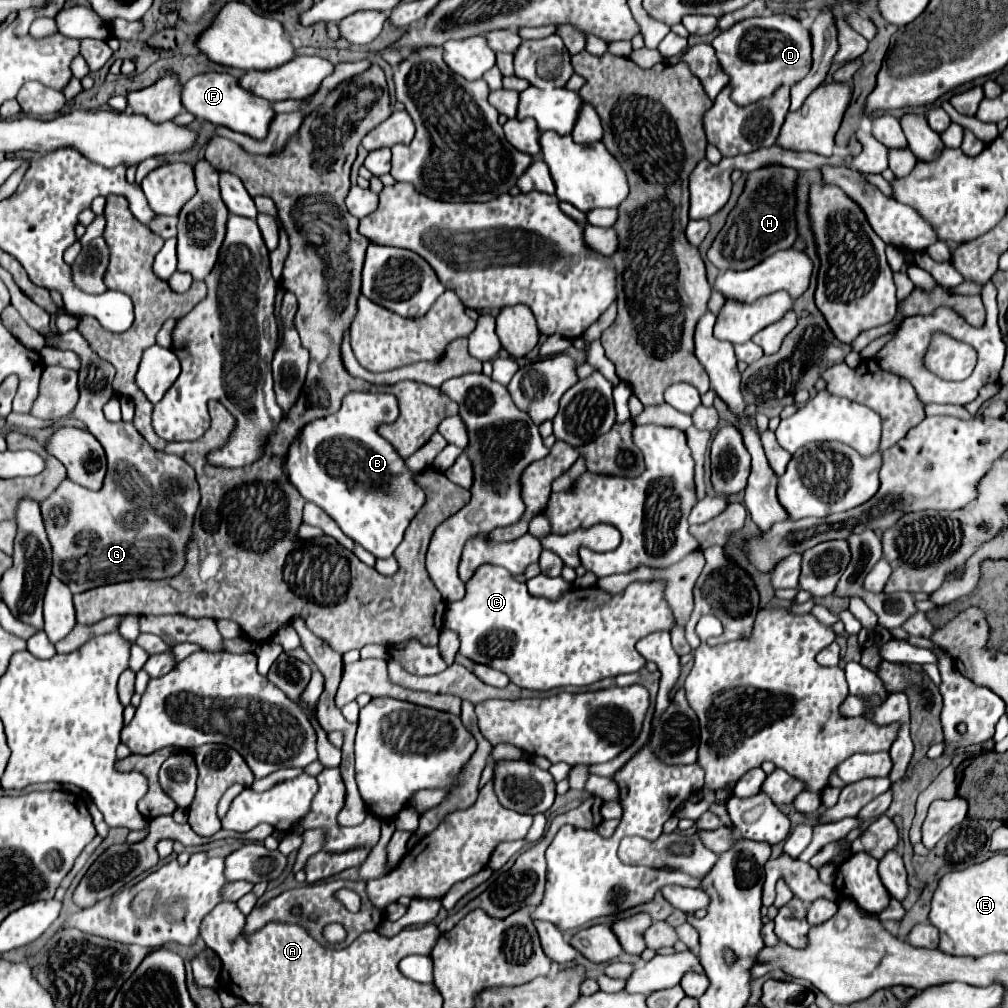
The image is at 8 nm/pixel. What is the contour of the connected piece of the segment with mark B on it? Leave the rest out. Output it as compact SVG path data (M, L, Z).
M353 392L343 398L343 406L333 416L315 420L303 428L299 438L291 444L287 456L287 470L291 482L297 486L301 496L307 502L317 504L325 510L331 520L359 546L369 550L375 558L391 558L409 522L415 518L417 510L423 508L425 492L417 484L419 472L407 470L405 458L377 434L377 426L394 422L399 416L397 400L391 394L371 394L371 392Z

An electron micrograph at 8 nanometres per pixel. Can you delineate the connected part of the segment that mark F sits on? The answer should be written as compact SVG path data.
M207 72L207 74L199 74L191 80L187 80L183 84L183 94L181 94L183 106L187 112L195 114L201 120L207 120L211 124L217 126L225 126L229 130L247 134L255 140L263 140L269 132L269 126L275 118L275 110L271 106L271 102L253 96L251 92L243 90L237 82L237 78L233 78L231 74L221 74L221 72Z

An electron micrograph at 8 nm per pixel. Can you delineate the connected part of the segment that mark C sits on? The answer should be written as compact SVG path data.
M483 564L479 566L479 570L473 574L473 578L465 584L467 586L467 594L465 598L457 600L457 602L449 602L447 604L447 612L445 612L445 628L453 630L459 634L459 640L461 640L461 648L459 648L459 654L473 660L475 664L485 664L485 666L491 666L499 672L505 672L513 684L517 684L519 688L527 688L527 690L537 690L537 692L545 692L545 690L553 690L553 688L563 688L563 686L589 686L597 680L603 680L603 678L613 678L613 676L619 676L619 674L629 674L629 672L637 672L643 664L645 664L645 658L635 650L635 642L655 630L671 630L673 626L673 614L667 606L667 602L663 600L663 582L633 582L631 586L627 586L627 590L623 594L607 594L599 588L573 588L571 592L567 592L561 600L557 602L551 602L547 598L537 598L537 596L531 596L529 590L527 590L527 584L525 582L517 582L513 578L513 574L509 574L507 570L499 568L499 566L491 566L491 564Z

